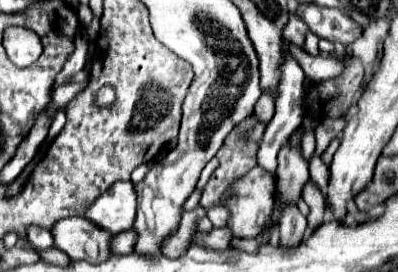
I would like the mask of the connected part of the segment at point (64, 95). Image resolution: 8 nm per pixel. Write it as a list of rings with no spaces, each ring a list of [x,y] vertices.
[[[82,82],[82,84],[66,84],[66,86],[60,86],[60,88],[54,88],[52,100],[50,100],[50,108],[46,108],[48,118],[54,120],[56,112],[58,112],[58,110],[64,110],[66,104],[68,104],[86,84],[88,84],[88,82]]]

